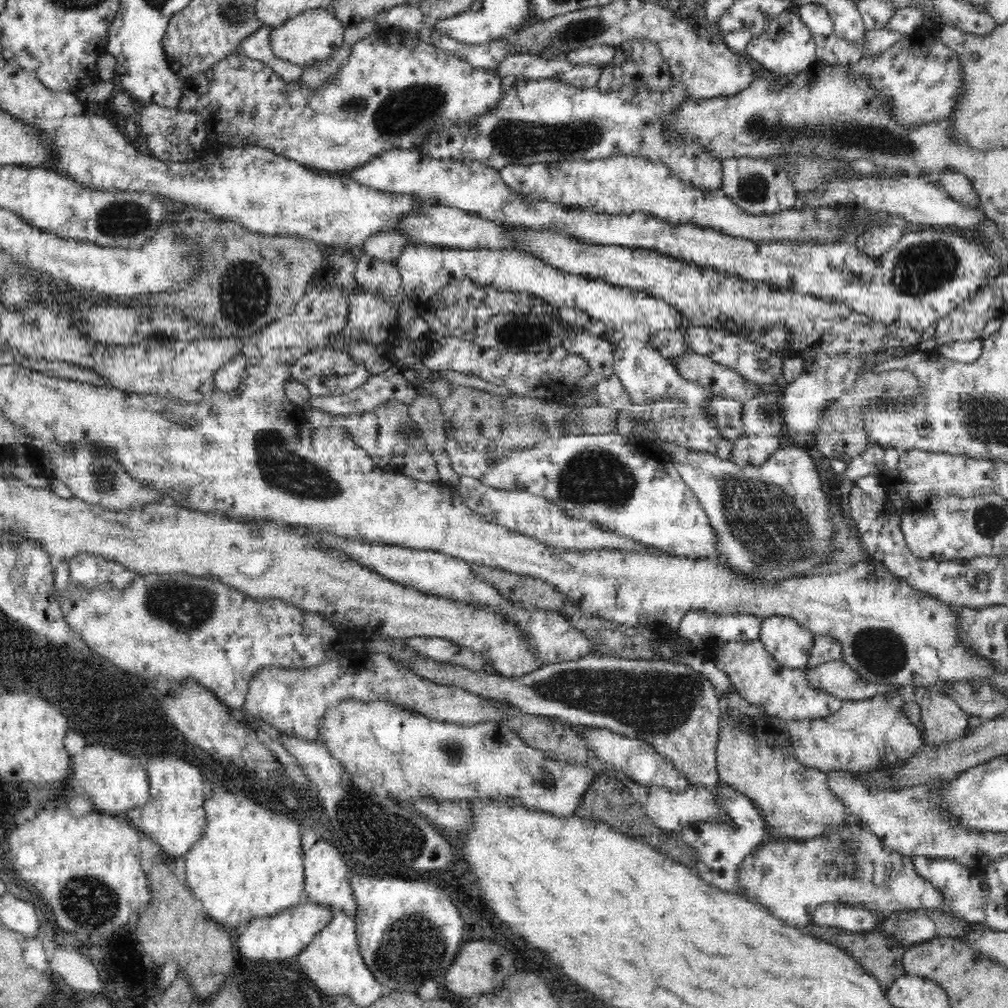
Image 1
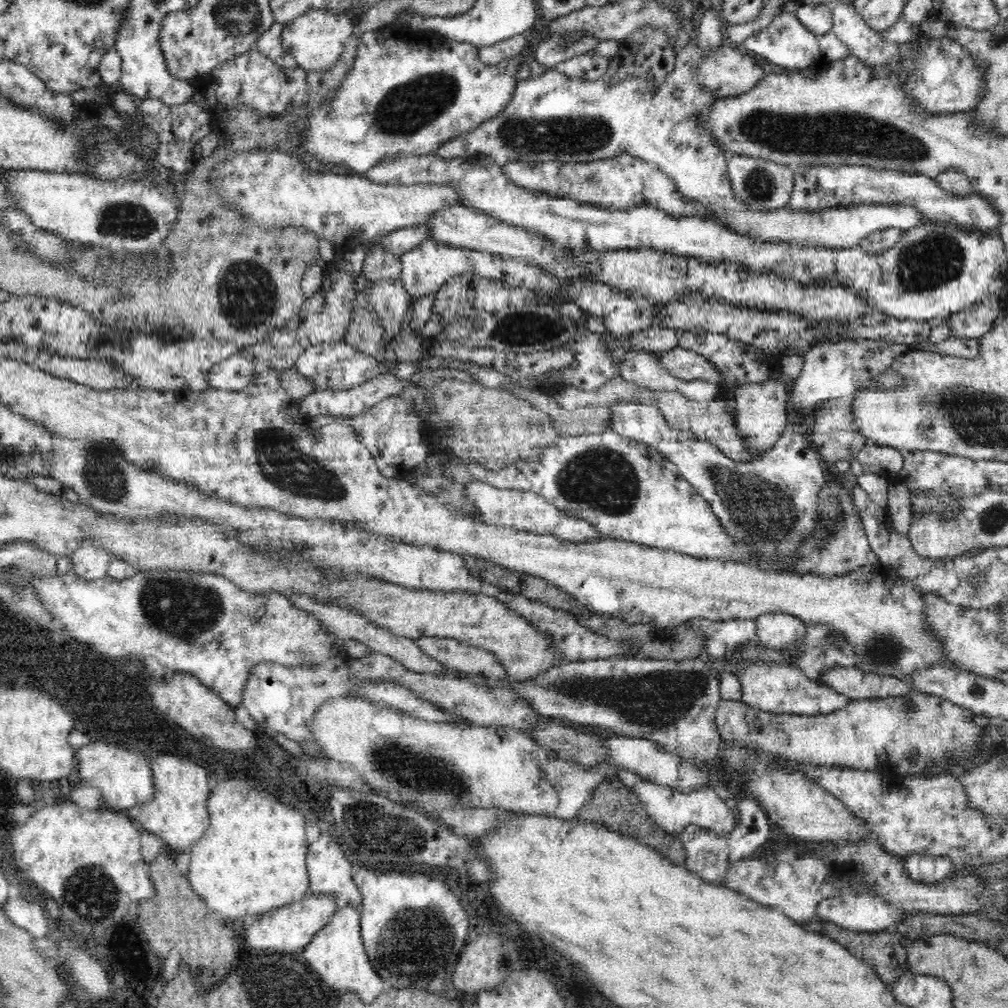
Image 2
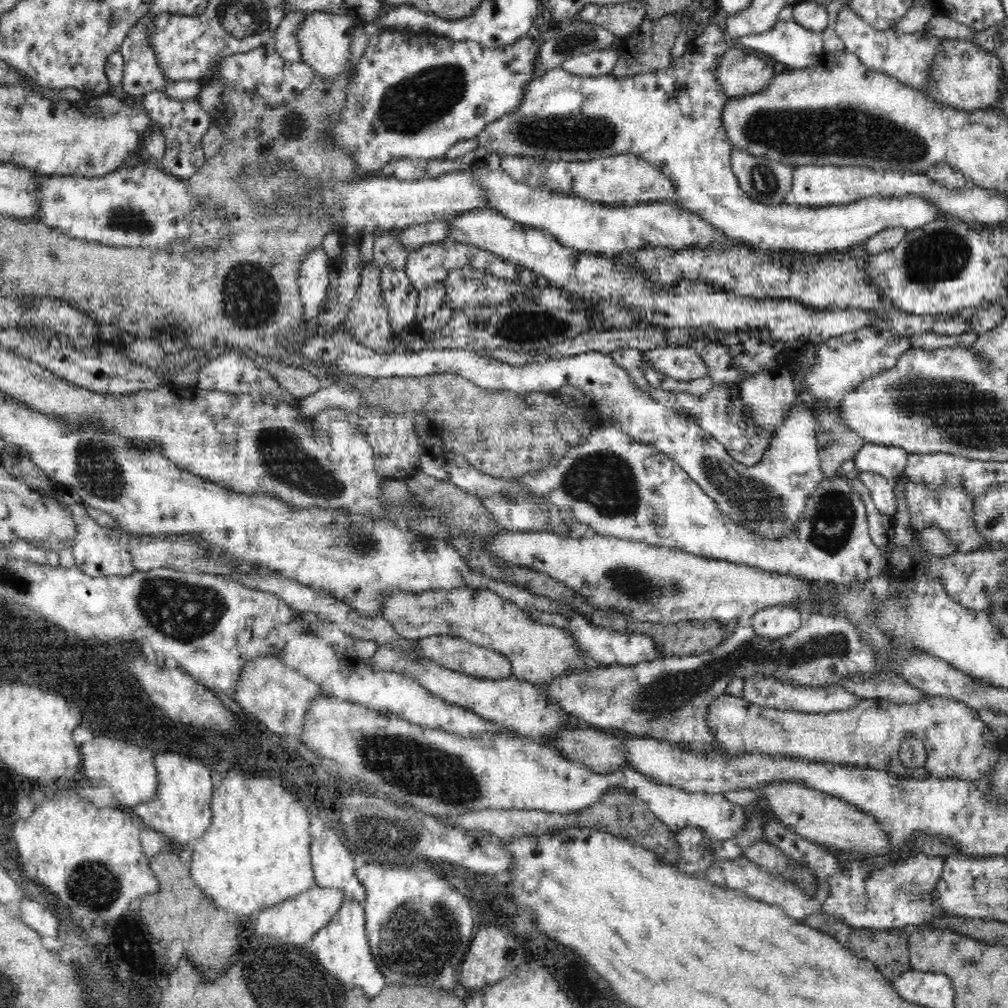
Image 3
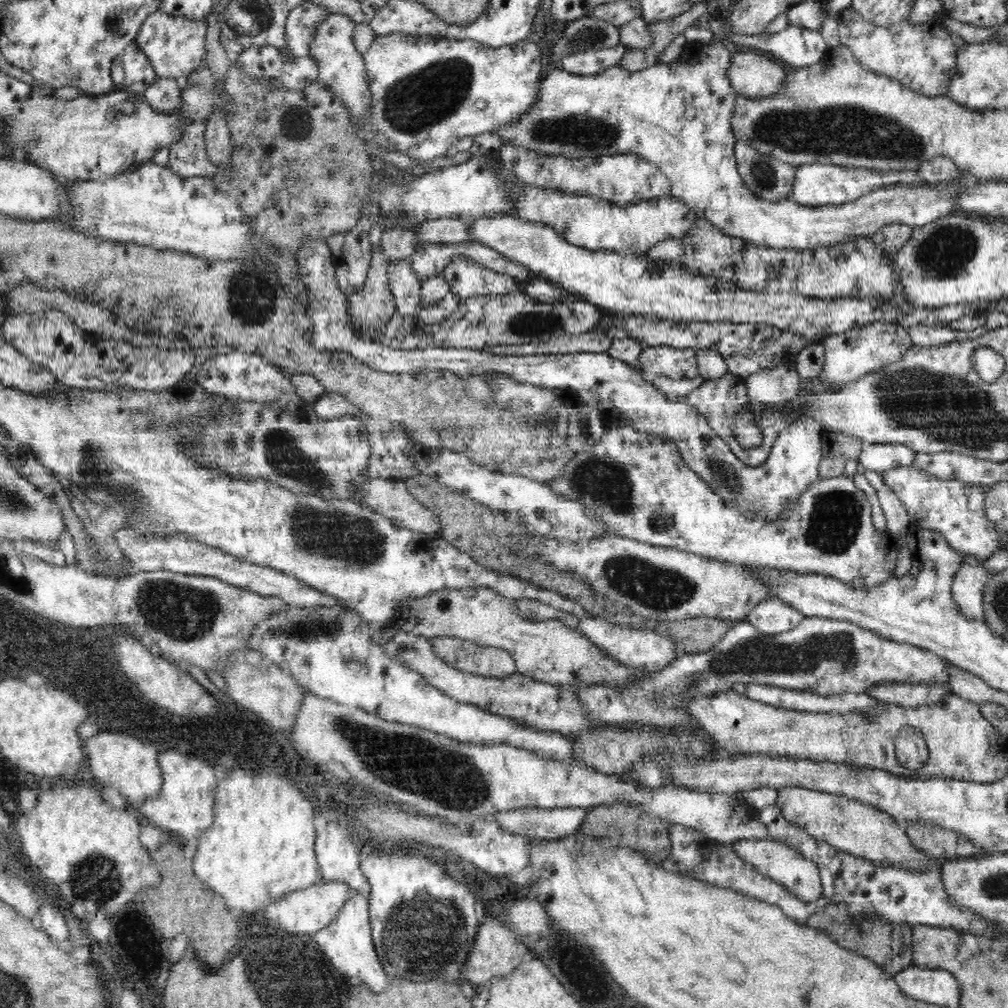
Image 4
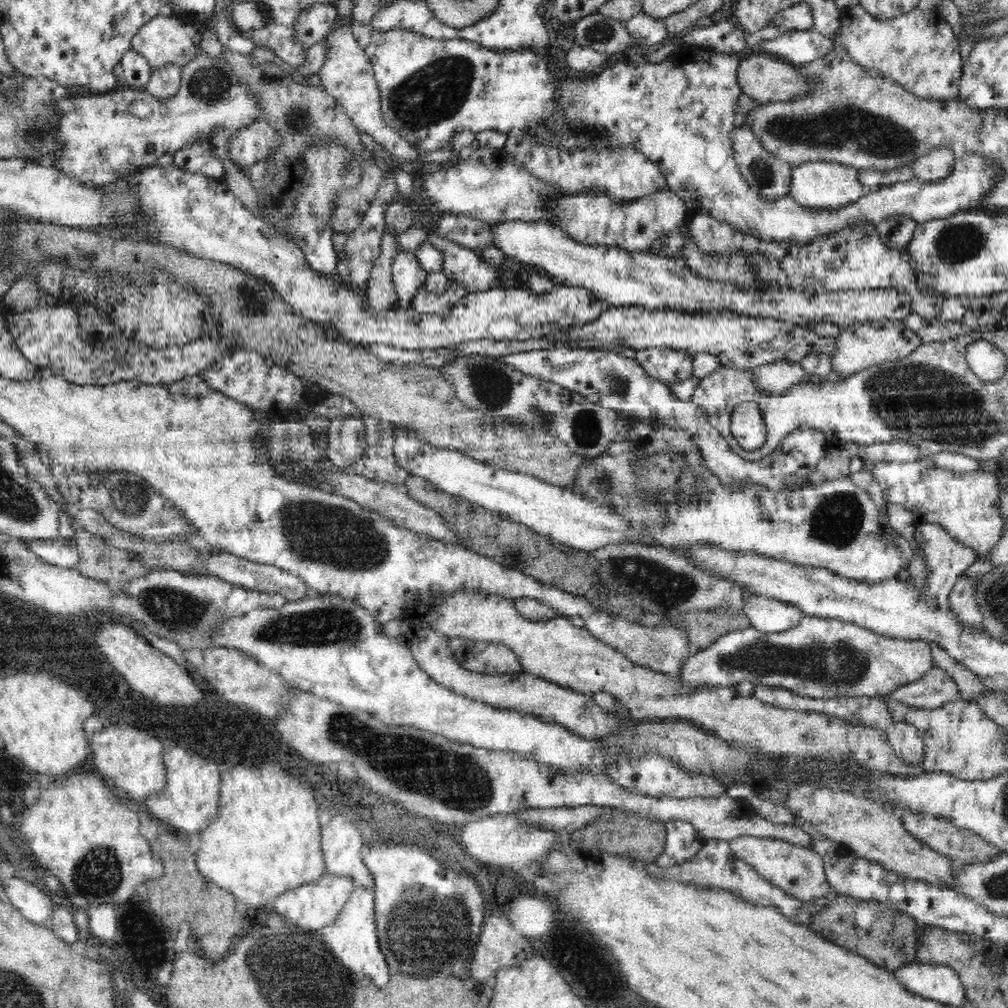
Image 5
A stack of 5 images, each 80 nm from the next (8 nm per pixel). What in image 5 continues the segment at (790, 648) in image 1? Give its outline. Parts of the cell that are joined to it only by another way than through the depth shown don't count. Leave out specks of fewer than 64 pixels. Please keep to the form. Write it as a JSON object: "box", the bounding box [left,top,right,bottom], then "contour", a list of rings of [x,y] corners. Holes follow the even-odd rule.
{"box":[742,594,805,633],"contour":[[[754,594],[746,597],[742,611],[750,619],[752,627],[768,633],[796,628],[805,615],[791,603]]]}

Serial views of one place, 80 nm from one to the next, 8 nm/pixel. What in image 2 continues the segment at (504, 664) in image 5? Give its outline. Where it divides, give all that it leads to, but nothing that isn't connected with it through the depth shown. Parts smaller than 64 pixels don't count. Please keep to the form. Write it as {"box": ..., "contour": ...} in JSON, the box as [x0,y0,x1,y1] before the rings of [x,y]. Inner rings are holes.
{"box":[415,636,508,680],"contour":[[[423,636],[415,641],[424,654],[442,663],[447,669],[492,680],[508,679],[505,666],[486,649],[437,636]]]}

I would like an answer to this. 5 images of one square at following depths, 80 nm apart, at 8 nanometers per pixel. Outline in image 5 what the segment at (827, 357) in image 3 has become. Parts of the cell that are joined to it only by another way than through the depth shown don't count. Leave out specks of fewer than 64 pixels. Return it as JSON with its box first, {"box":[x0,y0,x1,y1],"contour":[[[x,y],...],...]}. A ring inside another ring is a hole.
{"box":[830,319,924,380],"contour":[[[881,319],[853,323],[835,336],[835,344],[837,345],[830,356],[831,370],[838,374],[840,380],[848,379],[850,376],[870,368],[870,366],[884,364],[888,360],[890,362],[900,360],[908,356],[921,343],[924,343],[923,340],[911,329],[908,329],[902,321]]]}

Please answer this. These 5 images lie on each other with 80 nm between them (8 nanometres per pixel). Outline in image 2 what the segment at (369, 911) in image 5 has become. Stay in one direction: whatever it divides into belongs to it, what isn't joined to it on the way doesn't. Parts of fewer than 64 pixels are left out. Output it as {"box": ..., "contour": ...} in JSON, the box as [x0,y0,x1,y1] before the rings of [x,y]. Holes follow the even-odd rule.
{"box":[300,906,384,1004],"contour":[[[354,906],[338,909],[330,922],[321,928],[300,953],[308,968],[318,974],[318,978],[334,990],[350,990],[360,996],[362,1002],[370,1004],[382,994],[384,982],[371,967],[361,937],[360,911]]]}

